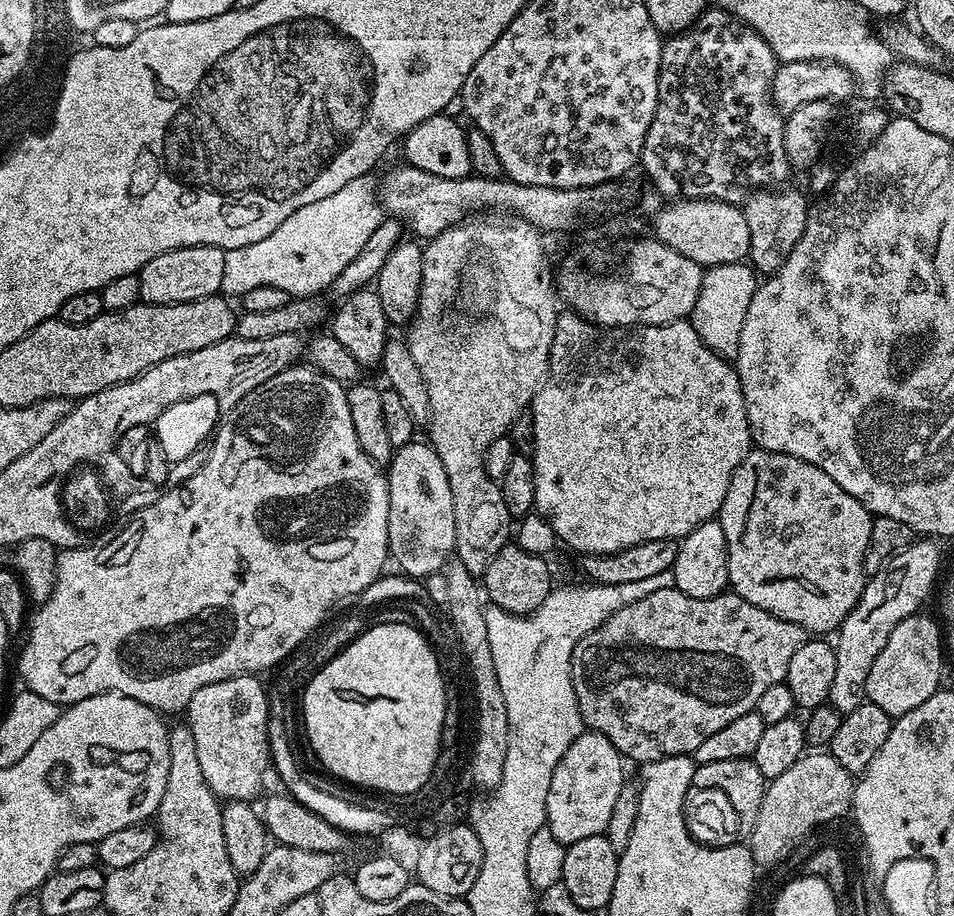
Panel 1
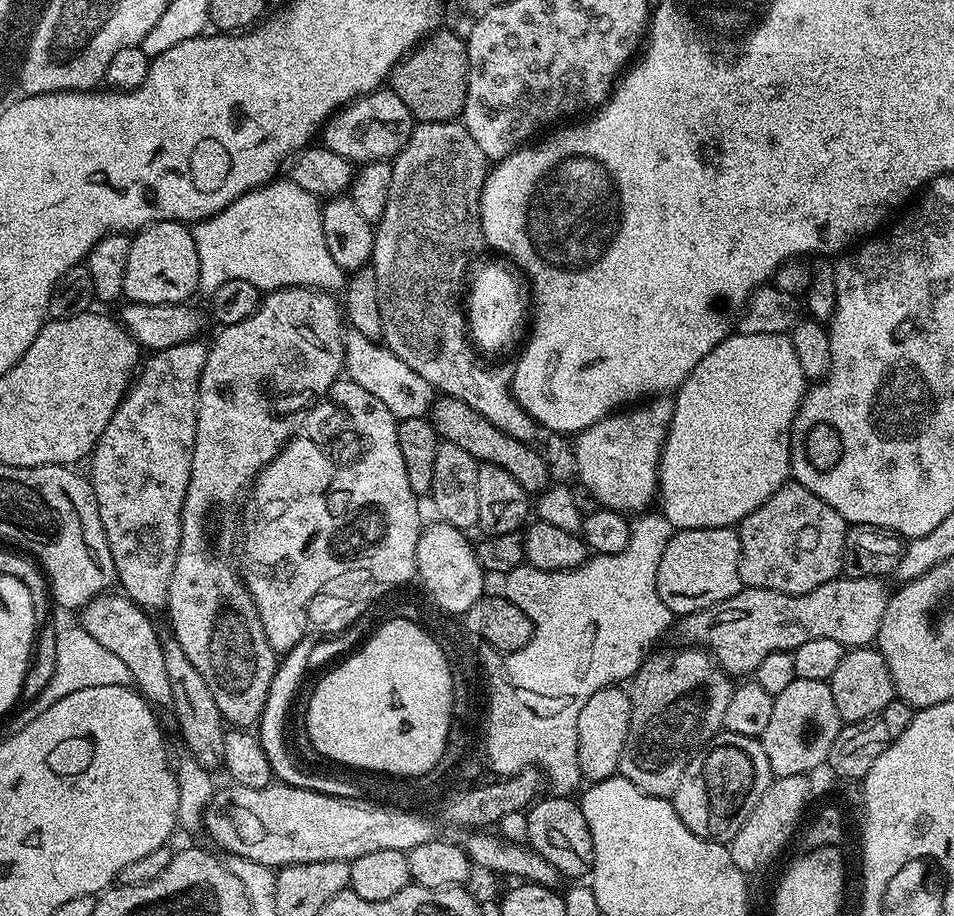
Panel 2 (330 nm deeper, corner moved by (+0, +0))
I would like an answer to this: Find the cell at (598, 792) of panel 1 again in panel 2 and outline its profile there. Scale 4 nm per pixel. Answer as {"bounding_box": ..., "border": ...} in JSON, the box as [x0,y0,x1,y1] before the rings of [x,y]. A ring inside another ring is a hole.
{"bounding_box":[578,686,631,781],"border":[[[620,686],[603,688],[590,694],[586,706],[582,706],[578,714],[578,766],[585,781],[605,780],[619,773],[622,746],[630,730],[631,709],[631,695]]]}

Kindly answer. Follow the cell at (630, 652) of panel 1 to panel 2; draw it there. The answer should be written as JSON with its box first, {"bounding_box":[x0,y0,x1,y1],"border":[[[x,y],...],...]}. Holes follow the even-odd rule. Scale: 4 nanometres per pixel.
{"bounding_box":[679,578,890,678],"border":[[[837,578],[810,590],[806,594],[786,594],[774,590],[741,587],[734,598],[726,598],[709,608],[697,612],[689,612],[679,617],[680,636],[685,645],[699,646],[707,650],[712,659],[732,678],[744,678],[755,673],[758,662],[775,652],[795,652],[798,646],[811,642],[814,638],[831,638],[833,642],[844,645],[845,649],[862,648],[871,645],[878,634],[878,626],[882,626],[882,614],[886,614],[886,606],[890,595],[884,589],[885,581],[880,578]]]}

